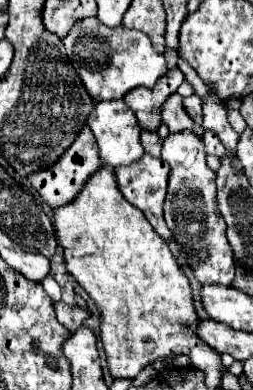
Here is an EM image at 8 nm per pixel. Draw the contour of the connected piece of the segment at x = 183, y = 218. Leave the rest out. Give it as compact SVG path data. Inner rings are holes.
M192 132L170 134L164 140L162 158L170 164L168 194L164 200L164 220L172 230L174 240L184 248L184 262L192 268L200 284L224 284L230 286L234 280L234 256L224 236L224 218L216 204L216 174L206 166L206 152L202 140ZM200 250L208 252L206 260L198 258Z

